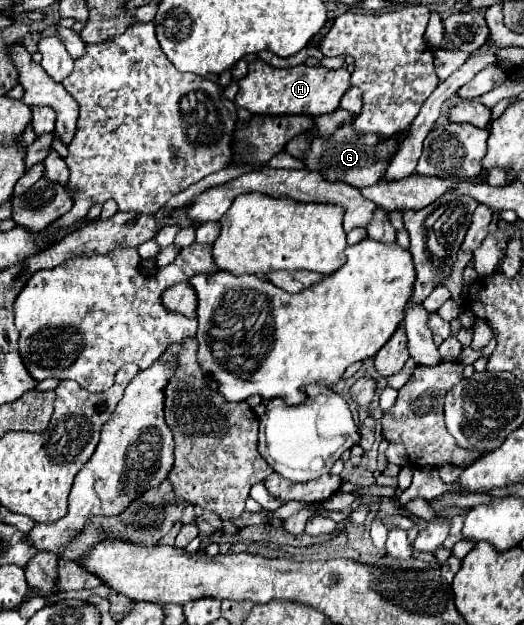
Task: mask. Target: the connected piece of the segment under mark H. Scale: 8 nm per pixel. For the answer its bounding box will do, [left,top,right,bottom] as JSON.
[235,61,349,115]

